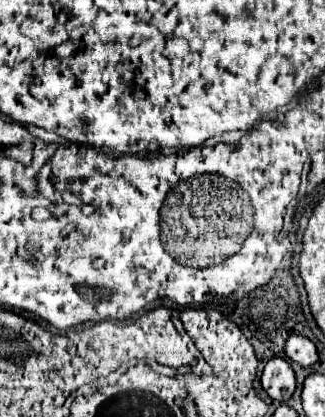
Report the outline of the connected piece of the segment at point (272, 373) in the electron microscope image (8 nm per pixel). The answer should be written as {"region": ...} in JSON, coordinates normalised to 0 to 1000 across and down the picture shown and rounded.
{"region":[[[865,856],[822,866],[803,899],[803,928],[834,957],[883,962],[908,938],[908,894],[895,875]]]}

